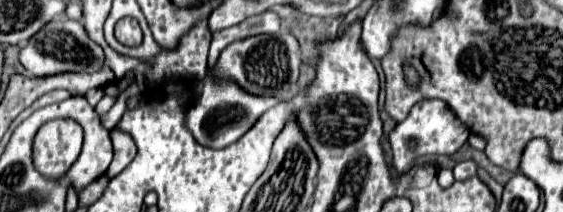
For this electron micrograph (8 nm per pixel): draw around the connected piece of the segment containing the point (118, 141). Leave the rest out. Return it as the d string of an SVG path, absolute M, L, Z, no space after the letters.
M115 127L110 132L112 145L113 145L113 162L111 162L111 166L107 168L107 176L117 176L131 160L133 160L133 156L137 154L137 148L133 139L129 134L122 132L119 128Z

